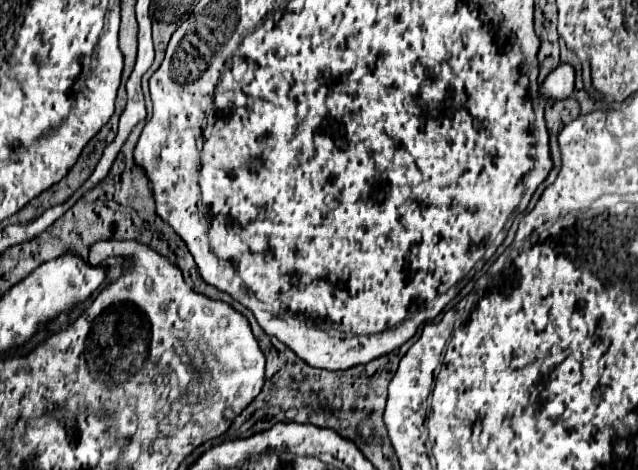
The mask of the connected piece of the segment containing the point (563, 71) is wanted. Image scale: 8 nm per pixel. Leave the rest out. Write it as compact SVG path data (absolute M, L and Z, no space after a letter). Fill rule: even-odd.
M568 63L558 65L542 83L540 93L544 99L566 99L574 91L574 67Z

